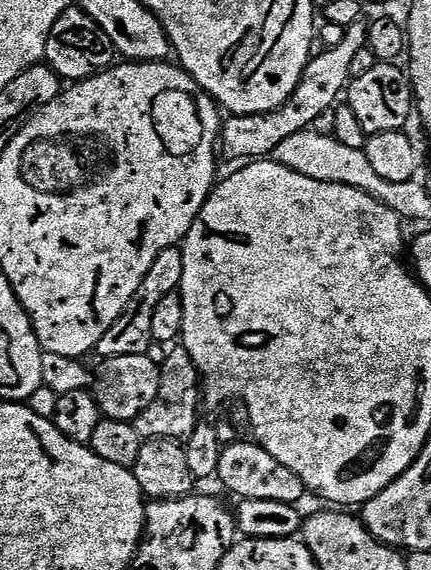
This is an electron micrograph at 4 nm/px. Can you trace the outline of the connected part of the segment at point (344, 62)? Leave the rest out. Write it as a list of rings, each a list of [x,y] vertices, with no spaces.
[[[358,21],[345,29],[342,44],[325,49],[323,51],[325,54],[317,53],[302,72],[302,80],[298,88],[294,88],[290,100],[282,108],[278,108],[272,114],[229,117],[223,123],[220,132],[219,145],[222,147],[223,157],[225,154],[228,158],[244,158],[240,160],[264,160],[272,155],[275,146],[282,143],[282,140],[287,140],[295,133],[315,127],[316,121],[328,109],[331,111],[337,105],[335,102],[339,98],[341,101],[342,95],[347,91],[354,56],[367,47],[368,28],[367,21]]]

